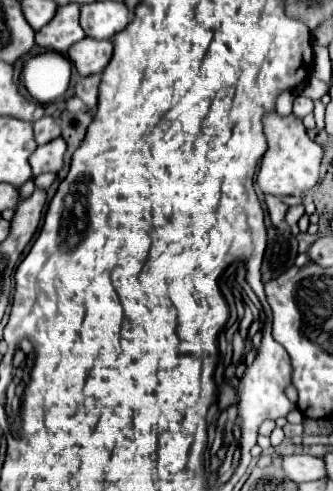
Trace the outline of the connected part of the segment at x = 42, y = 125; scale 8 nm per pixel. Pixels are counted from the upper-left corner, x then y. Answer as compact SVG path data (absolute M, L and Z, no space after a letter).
M49 116L33 122L33 130L35 130L35 142L37 144L47 144L47 142L55 140L57 136L61 136L59 124Z

